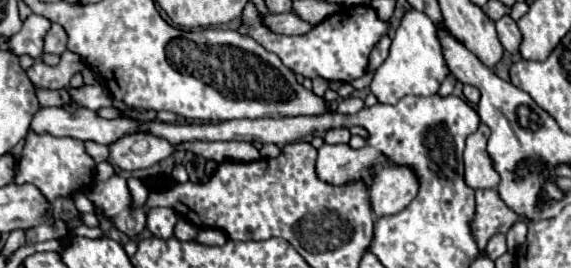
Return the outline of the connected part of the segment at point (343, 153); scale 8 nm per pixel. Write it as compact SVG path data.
M323 145L317 157L317 177L329 185L347 185L363 181L369 185L377 165L387 165L387 157L369 145L353 149L349 145Z

